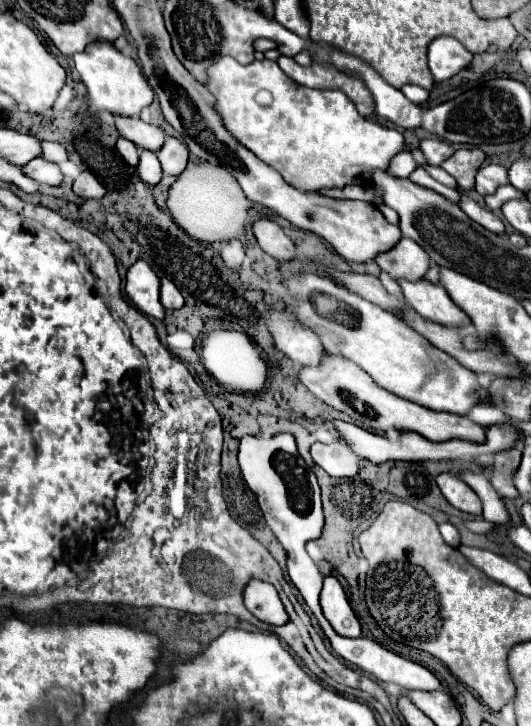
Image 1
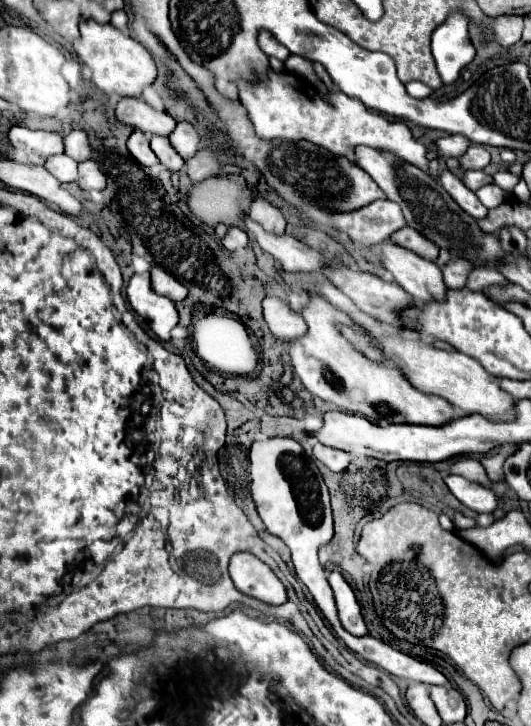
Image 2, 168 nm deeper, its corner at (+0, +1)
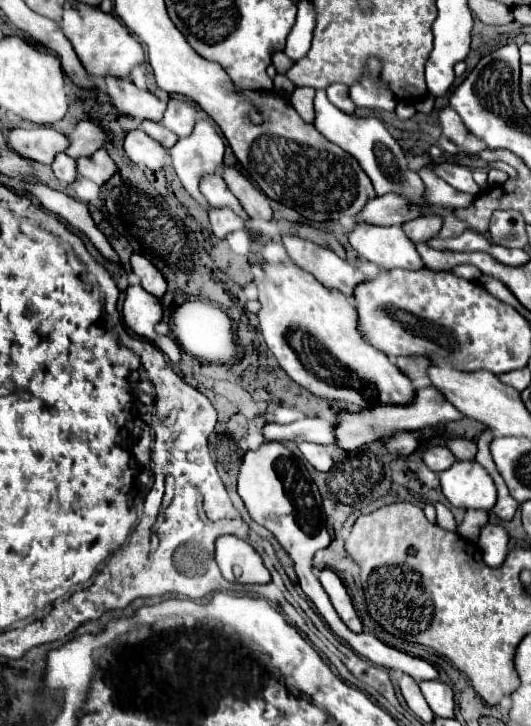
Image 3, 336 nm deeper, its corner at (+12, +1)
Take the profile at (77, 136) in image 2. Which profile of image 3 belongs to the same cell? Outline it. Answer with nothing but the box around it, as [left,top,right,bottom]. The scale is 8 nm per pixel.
[64,121,104,157]

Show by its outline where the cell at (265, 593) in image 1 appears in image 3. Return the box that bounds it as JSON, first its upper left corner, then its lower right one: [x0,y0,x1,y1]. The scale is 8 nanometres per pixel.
[216,535,272,585]

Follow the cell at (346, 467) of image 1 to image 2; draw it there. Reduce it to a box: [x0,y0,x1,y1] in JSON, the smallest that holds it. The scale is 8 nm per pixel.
[314,443,350,471]

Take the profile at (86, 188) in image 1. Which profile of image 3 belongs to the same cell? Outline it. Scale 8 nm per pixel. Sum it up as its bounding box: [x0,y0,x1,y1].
[76,149,116,185]

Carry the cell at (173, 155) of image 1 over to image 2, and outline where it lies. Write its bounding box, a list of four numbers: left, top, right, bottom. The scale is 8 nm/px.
[170,121,200,157]

